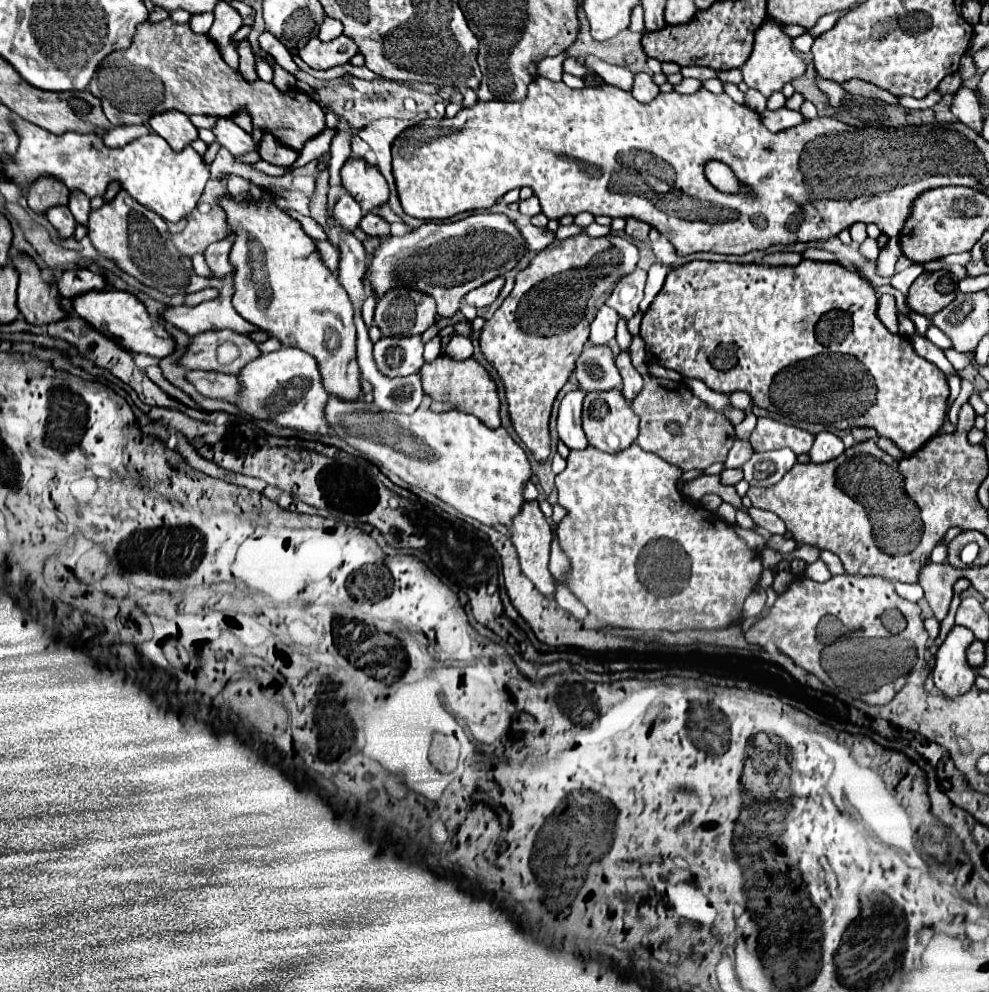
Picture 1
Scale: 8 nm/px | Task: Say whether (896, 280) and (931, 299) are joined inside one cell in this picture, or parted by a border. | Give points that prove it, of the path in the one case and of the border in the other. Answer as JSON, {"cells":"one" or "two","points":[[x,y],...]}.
{"cells":"two","points":[[906,294],[906,292],[908,292],[908,290],[910,289],[910,286],[915,282],[915,279],[917,279],[919,275],[922,275],[924,271]]}

